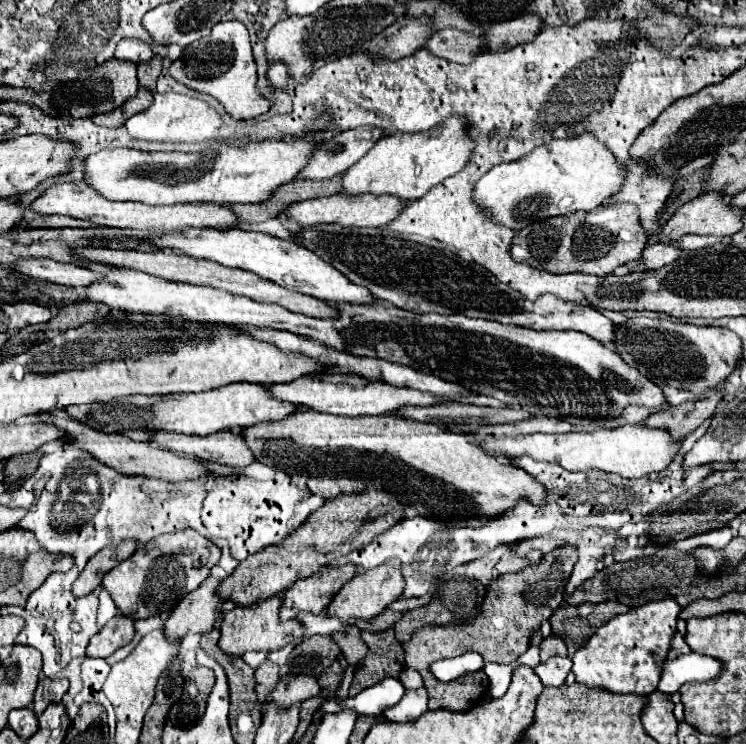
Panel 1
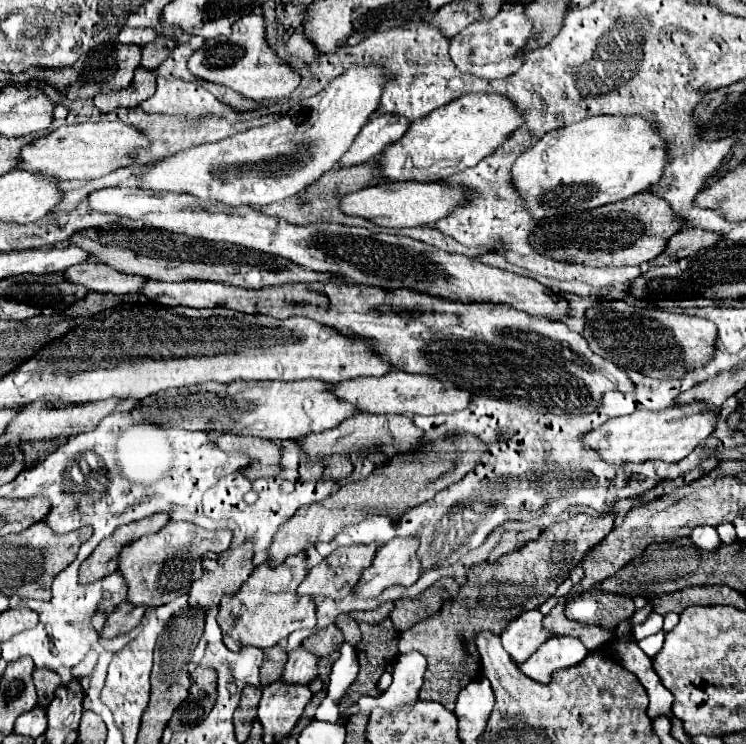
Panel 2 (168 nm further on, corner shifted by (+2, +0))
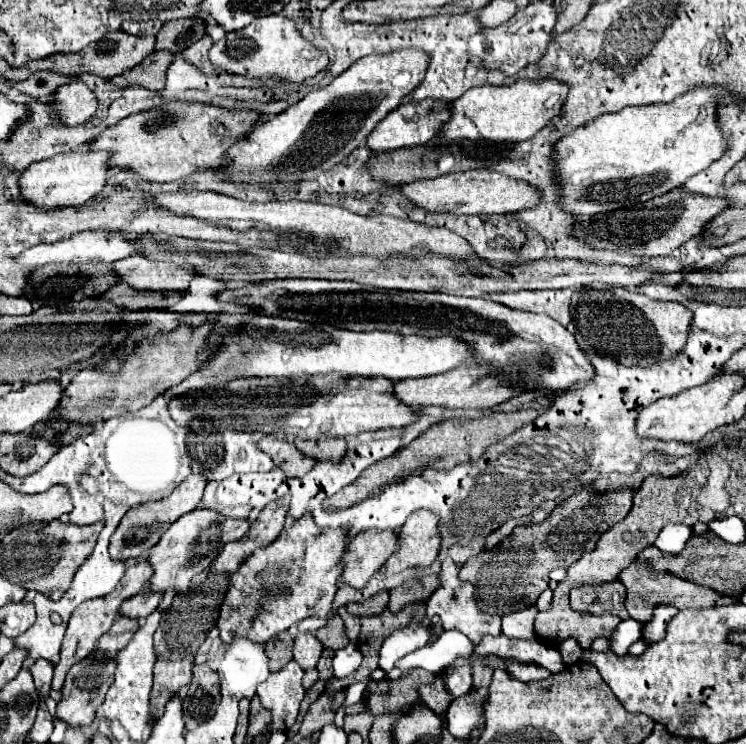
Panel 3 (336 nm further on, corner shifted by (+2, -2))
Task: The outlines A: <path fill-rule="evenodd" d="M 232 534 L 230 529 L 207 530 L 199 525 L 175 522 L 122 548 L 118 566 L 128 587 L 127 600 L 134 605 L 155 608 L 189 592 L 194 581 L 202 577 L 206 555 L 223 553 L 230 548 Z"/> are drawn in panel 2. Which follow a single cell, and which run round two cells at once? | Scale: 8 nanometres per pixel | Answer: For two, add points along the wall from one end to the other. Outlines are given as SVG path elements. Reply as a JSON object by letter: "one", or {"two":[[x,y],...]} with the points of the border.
{"A":"one"}

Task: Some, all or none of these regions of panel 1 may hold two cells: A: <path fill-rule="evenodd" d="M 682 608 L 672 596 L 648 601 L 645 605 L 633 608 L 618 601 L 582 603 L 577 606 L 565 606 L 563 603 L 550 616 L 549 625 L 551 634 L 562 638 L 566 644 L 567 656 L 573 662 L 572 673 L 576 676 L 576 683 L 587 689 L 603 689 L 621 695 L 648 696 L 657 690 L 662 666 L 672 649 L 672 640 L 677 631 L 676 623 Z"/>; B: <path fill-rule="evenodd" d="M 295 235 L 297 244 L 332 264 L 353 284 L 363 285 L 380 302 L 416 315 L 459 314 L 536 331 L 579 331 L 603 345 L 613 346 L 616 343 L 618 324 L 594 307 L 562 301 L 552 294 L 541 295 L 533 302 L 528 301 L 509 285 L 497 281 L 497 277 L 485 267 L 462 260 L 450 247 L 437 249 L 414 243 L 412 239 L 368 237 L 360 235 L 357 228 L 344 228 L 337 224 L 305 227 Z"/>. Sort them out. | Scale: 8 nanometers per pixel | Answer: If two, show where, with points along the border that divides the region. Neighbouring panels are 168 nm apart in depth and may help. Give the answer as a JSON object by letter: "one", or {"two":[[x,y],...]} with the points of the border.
{"A":{"two":[[629,609],[620,614],[615,614],[601,624],[571,658]]},"B":"one"}

